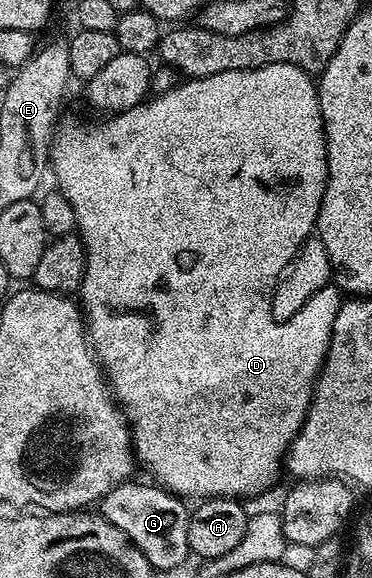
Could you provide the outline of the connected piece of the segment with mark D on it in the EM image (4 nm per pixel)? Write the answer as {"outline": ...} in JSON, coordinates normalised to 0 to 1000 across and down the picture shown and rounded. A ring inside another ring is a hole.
{"outline":[[[718,111],[718,112],[715,112],[715,114],[704,114],[704,116],[702,116],[702,118],[664,118],[664,119],[661,119],[661,121],[618,121],[618,123],[616,123],[616,125],[610,125],[610,126],[608,126],[608,128],[565,128],[565,130],[562,130],[562,131],[556,131],[556,133],[554,133],[554,135],[532,135],[532,137],[530,137],[530,138],[522,138],[522,137],[513,137],[513,135],[505,135],[505,137],[497,137],[497,138],[495,138],[495,140],[492,140],[492,142],[484,142],[484,144],[476,144],[476,147],[473,147],[473,151],[470,151],[470,152],[460,152],[460,154],[457,154],[457,156],[446,156],[446,163],[435,163],[435,164],[433,164],[433,166],[409,166],[409,168],[406,168],[406,170],[390,170],[390,171],[384,171],[384,173],[379,173],[379,175],[376,175],[376,178],[374,178],[374,180],[366,180],[366,182],[363,182],[363,183],[358,183],[358,187],[352,187],[352,189],[349,189],[349,190],[339,190],[339,192],[336,192],[336,194],[315,194],[315,196],[309,196],[309,197],[301,197],[301,199],[293,199],[293,201],[290,201],[290,202],[288,202],[288,204],[280,204],[280,206],[272,206],[272,208],[280,208],[280,209],[274,209],[274,211],[272,211],[272,215],[212,215],[212,211],[210,211],[210,209],[204,209],[204,208],[183,208],[183,209],[177,209],[177,211],[175,211],[175,215],[172,215],[172,209],[169,209],[169,213],[164,213],[164,215],[161,215],[161,216],[159,216],[159,220],[153,220],[153,223],[151,223],[151,227],[148,227],[148,230],[145,230],[145,234],[142,234],[142,237],[140,237],[140,261],[137,261],[137,265],[134,265],[134,298],[137,298],[137,303],[142,303],[142,301],[145,301],[145,303],[151,303],[151,311],[153,311],[153,315],[156,315],[156,317],[161,317],[161,318],[153,318],[153,320],[156,320],[156,329],[159,329],[159,332],[161,332],[161,334],[167,334],[167,337],[169,337],[169,339],[172,339],[172,341],[177,341],[177,343],[180,343],[180,344],[183,344],[183,348],[185,348],[185,349],[188,349],[188,356],[199,356],[199,370],[202,370],[202,372],[204,372],[204,401],[207,401],[207,403],[210,403],[210,407],[212,407],[212,410],[215,410],[215,417],[220,417],[220,419],[223,419],[223,422],[226,422],[226,479],[223,479],[223,481],[220,481],[220,488],[218,488],[218,490],[215,490],[215,503],[212,503],[212,507],[210,507],[210,519],[212,519],[212,524],[215,524],[215,526],[218,526],[218,528],[220,528],[220,545],[223,545],[223,550],[226,550],[226,559],[228,559],[228,562],[231,562],[231,580],[234,580],[234,583],[237,583],[237,593],[239,593],[239,595],[245,595],[245,599],[247,599],[247,606],[250,606],[250,611],[253,611],[253,614],[255,614],[255,618],[258,618],[258,621],[261,621],[261,623],[266,623],[266,625],[269,625],[269,635],[272,635],[272,637],[277,637],[277,638],[280,638],[280,649],[282,649],[282,652],[285,652],[285,656],[288,656],[288,659],[290,659],[290,670],[293,670],[293,671],[298,671],[298,673],[301,673],[301,676],[304,676],[304,680],[306,680],[306,683],[309,683],[309,687],[312,687],[312,697],[315,697],[315,701],[320,701],[320,704],[323,704],[323,706],[325,706],[325,708],[331,708],[331,711],[333,711],[333,713],[336,713],[336,715],[344,715],[344,716],[358,716],[358,715],[355,715],[355,713],[366,713],[366,727],[363,727],[363,720],[360,720],[360,732],[358,732],[358,734],[355,734],[355,735],[352,735],[352,744],[355,744],[355,773],[358,773],[358,777],[360,777],[360,789],[363,789],[363,794],[366,794],[366,796],[368,796],[368,798],[371,798],[371,803],[374,803],[374,808],[376,808],[376,803],[379,803],[379,806],[382,806],[382,808],[387,808],[387,810],[390,810],[390,813],[392,813],[392,815],[398,815],[398,817],[401,817],[401,820],[403,820],[403,822],[409,822],[409,824],[411,824],[411,825],[409,825],[409,824],[401,824],[401,825],[406,825],[406,829],[409,829],[409,830],[411,830],[411,832],[417,832],[417,836],[419,836],[419,837],[422,837],[422,839],[427,839],[427,843],[433,843],[433,844],[444,844],[444,848],[449,848],[449,849],[452,849],[452,851],[462,851],[462,853],[468,853],[468,855],[470,855],[470,858],[478,858],[478,860],[487,860],[487,862],[508,862],[508,860],[505,860],[505,858],[538,858],[538,860],[527,860],[527,862],[578,862],[578,860],[583,860],[583,858],[608,858],[608,860],[616,860],[616,862],[659,862],[659,860],[656,860],[656,858],[688,858],[688,856],[694,856],[694,855],[696,855],[696,851],[710,851],[710,849],[715,849],[715,848],[718,848],[718,844],[720,844],[720,843],[726,843],[726,841],[728,841],[728,837],[731,837],[731,836],[737,836],[737,834],[739,834],[739,830],[742,830],[742,822],[747,822],[747,820],[750,820],[750,817],[753,817],[753,810],[755,810],[755,817],[758,817],[758,804],[761,804],[761,803],[763,803],[763,801],[766,801],[766,796],[769,796],[769,791],[772,791],[772,785],[774,785],[774,772],[777,772],[777,768],[782,768],[782,765],[785,765],[785,760],[790,760],[790,758],[793,758],[793,756],[796,756],[796,749],[798,749],[798,747],[804,747],[804,746],[806,746],[806,739],[809,739],[809,737],[812,737],[812,735],[817,735],[817,725],[823,725],[823,723],[825,723],[825,721],[828,721],[828,704],[833,704],[833,702],[836,702],[836,699],[839,699],[839,680],[841,680],[841,676],[844,676],[844,673],[847,673],[847,668],[849,668],[849,656],[852,656],[852,654],[858,654],[858,652],[860,652],[860,637],[863,637],[863,635],[866,635],[866,631],[868,631],[868,630],[871,630],[871,623],[874,623],[874,619],[876,619],[876,618],[882,618],[882,600],[884,600],[884,599],[887,599],[887,585],[890,585],[890,583],[892,583],[892,573],[895,573],[895,571],[898,571],[898,550],[901,550],[901,548],[903,548],[903,545],[906,545],[906,543],[909,543],[909,536],[911,536],[911,535],[914,535],[914,528],[917,528],[917,524],[919,524],[919,512],[917,512],[917,507],[914,507],[914,505],[911,505],[911,503],[906,503],[906,500],[903,500],[903,498],[901,498],[901,497],[892,497],[892,495],[879,495],[879,497],[871,497],[871,498],[866,498],[866,500],[860,500],[860,502],[855,502],[855,505],[852,505],[852,507],[847,507],[847,509],[844,509],[844,510],[841,510],[841,514],[839,514],[839,516],[833,516],[833,519],[831,519],[831,521],[828,521],[828,522],[823,522],[823,526],[820,526],[820,528],[817,528],[817,529],[812,529],[812,536],[804,536],[804,540],[798,540],[798,542],[796,542],[796,543],[790,543],[790,547],[788,547],[788,548],[785,548],[785,550],[780,550],[780,554],[777,554],[777,555],[774,555],[774,557],[772,557],[772,561],[750,561],[750,559],[747,559],[747,557],[742,557],[742,555],[739,555],[739,554],[737,554],[737,550],[731,550],[731,548],[728,548],[728,517],[731,517],[731,516],[737,516],[737,512],[739,512],[739,502],[742,502],[742,495],[745,495],[745,491],[750,491],[750,488],[753,488],[753,486],[755,486],[755,483],[758,483],[758,472],[761,472],[761,471],[763,471],[763,469],[766,469],[766,465],[772,465],[772,464],[774,464],[774,462],[777,462],[777,458],[780,458],[780,457],[785,457],[785,453],[788,453],[788,452],[790,452],[790,448],[793,448],[793,446],[796,446],[796,443],[798,443],[798,438],[801,438],[801,436],[804,436],[804,434],[806,434],[806,429],[809,429],[809,427],[812,427],[812,426],[815,426],[815,422],[817,422],[817,420],[823,420],[823,419],[825,419],[825,415],[831,415],[831,410],[836,410],[836,408],[839,408],[839,407],[841,407],[841,401],[844,401],[844,396],[847,396],[847,393],[849,393],[849,379],[852,379],[852,377],[855,377],[855,363],[858,363],[858,362],[860,362],[860,358],[863,358],[863,356],[866,356],[866,343],[868,343],[868,341],[871,341],[871,330],[874,330],[874,329],[876,329],[876,315],[879,315],[879,313],[882,313],[882,261],[879,261],[879,260],[876,260],[876,246],[874,246],[874,244],[871,244],[871,206],[868,206],[868,204],[866,204],[866,190],[863,190],[863,189],[860,189],[860,161],[858,161],[858,157],[855,157],[855,145],[852,145],[852,140],[849,140],[849,138],[847,138],[847,137],[841,137],[841,133],[839,133],[839,131],[836,131],[836,130],[831,130],[831,126],[823,126],[823,125],[817,125],[817,123],[812,123],[812,119],[809,119],[809,118],[804,118],[804,116],[801,116],[801,114],[790,114],[790,112],[788,112],[788,111]]]}

